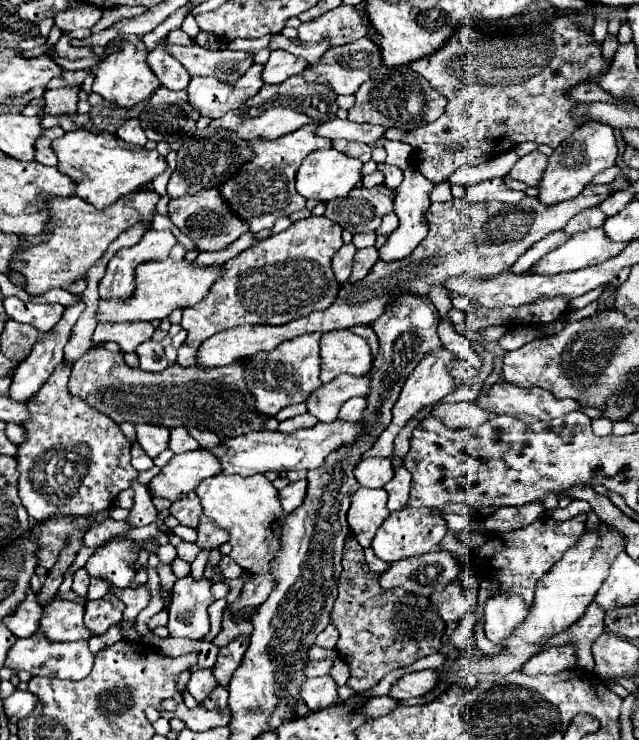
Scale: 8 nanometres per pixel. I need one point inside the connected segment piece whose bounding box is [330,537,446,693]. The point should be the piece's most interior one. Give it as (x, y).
(381, 630)

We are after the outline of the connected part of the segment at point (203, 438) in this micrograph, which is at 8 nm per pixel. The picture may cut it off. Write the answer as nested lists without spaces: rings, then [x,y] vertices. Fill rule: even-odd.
[[[186,427],[188,433],[200,443],[200,447],[216,447],[220,443],[220,437],[216,433],[210,433],[210,431],[198,431],[196,427]]]

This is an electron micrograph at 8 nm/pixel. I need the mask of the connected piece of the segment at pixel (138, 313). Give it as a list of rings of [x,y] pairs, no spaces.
[[[150,261],[136,267],[134,293],[128,299],[102,299],[98,301],[98,323],[122,323],[122,321],[154,321],[168,317],[174,309],[186,309],[202,301],[210,291],[214,279],[220,275],[220,267],[194,267],[192,261]]]

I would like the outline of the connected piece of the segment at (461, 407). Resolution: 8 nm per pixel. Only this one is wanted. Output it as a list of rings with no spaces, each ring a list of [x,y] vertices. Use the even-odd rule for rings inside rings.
[[[474,403],[440,405],[432,411],[434,419],[440,419],[448,429],[474,429],[488,421],[488,413]]]

